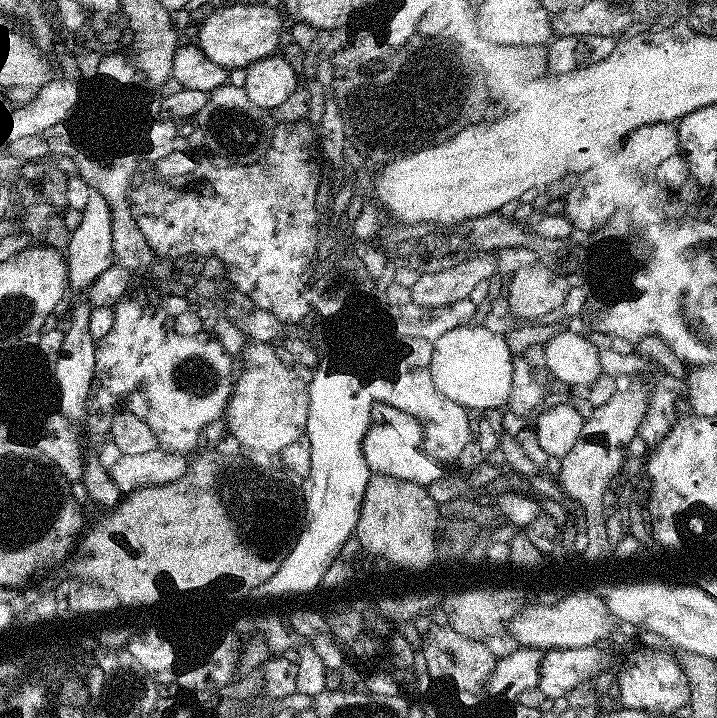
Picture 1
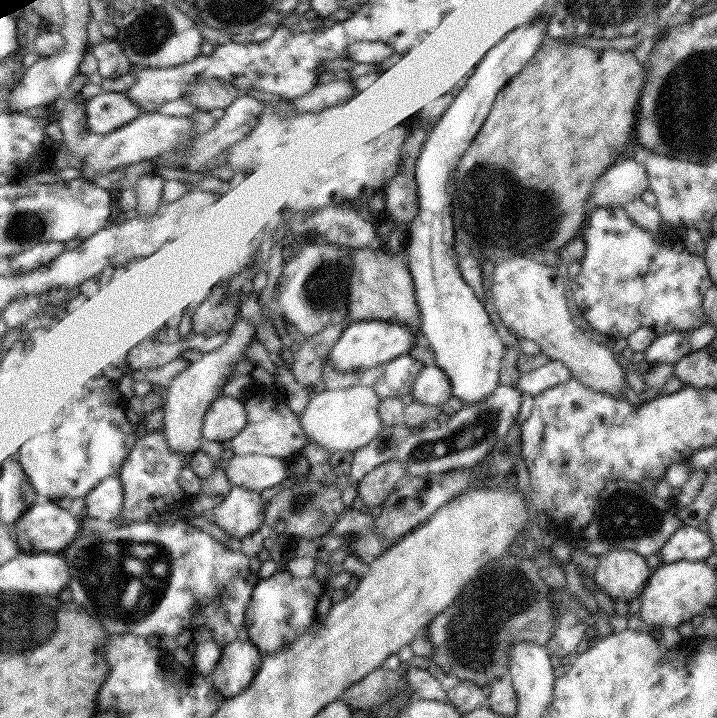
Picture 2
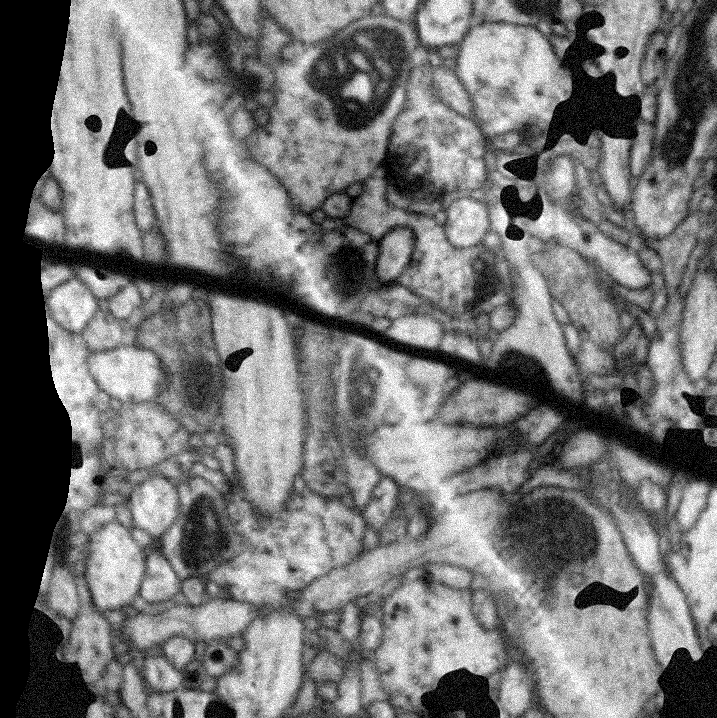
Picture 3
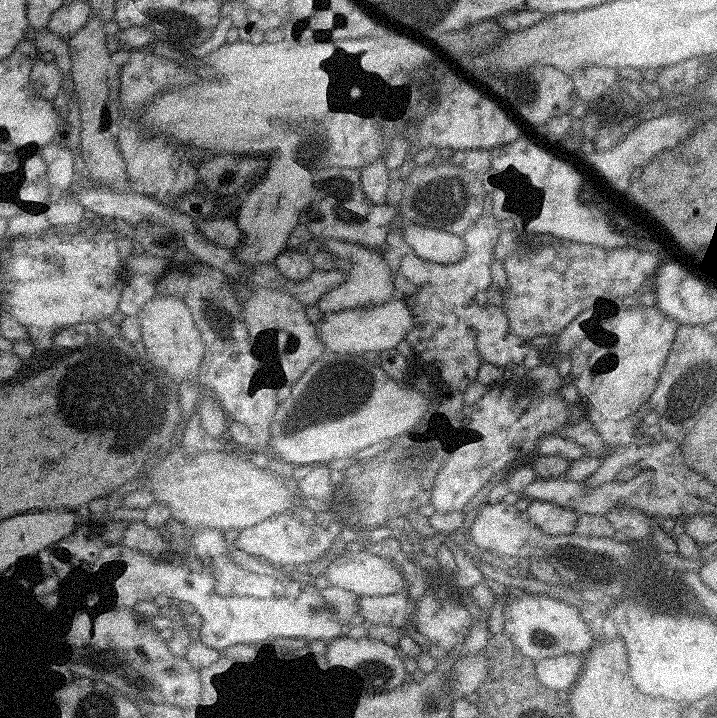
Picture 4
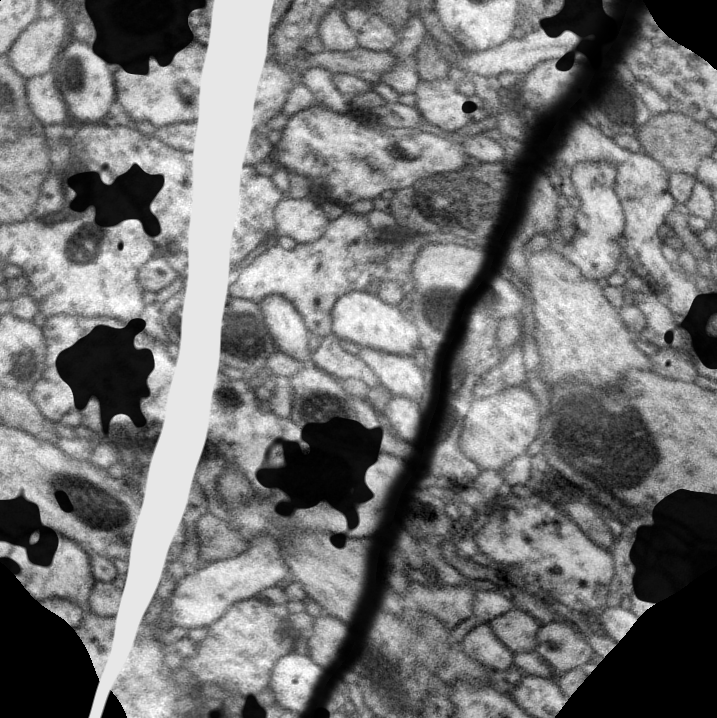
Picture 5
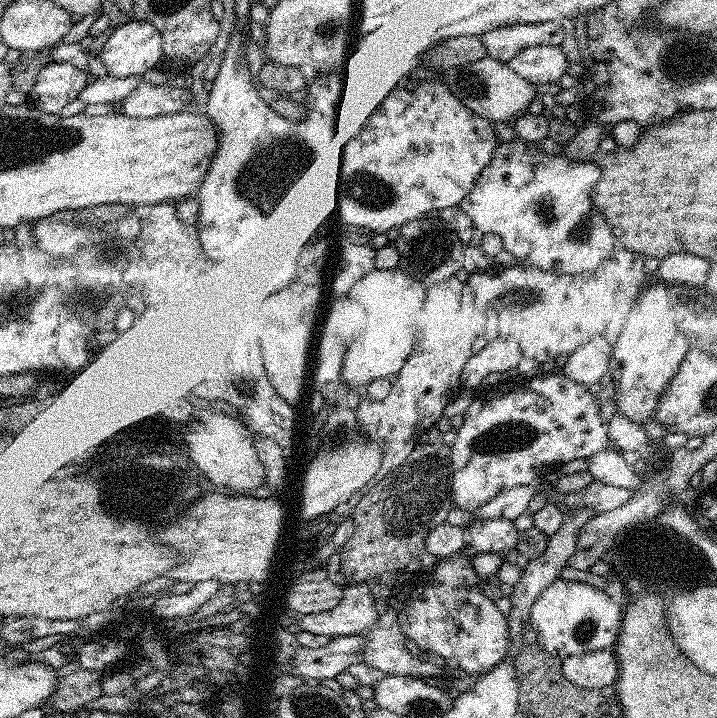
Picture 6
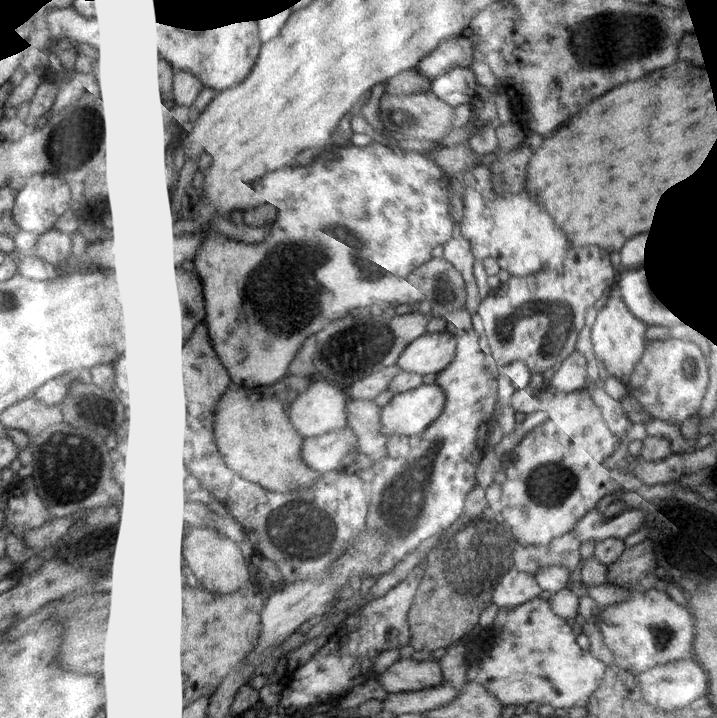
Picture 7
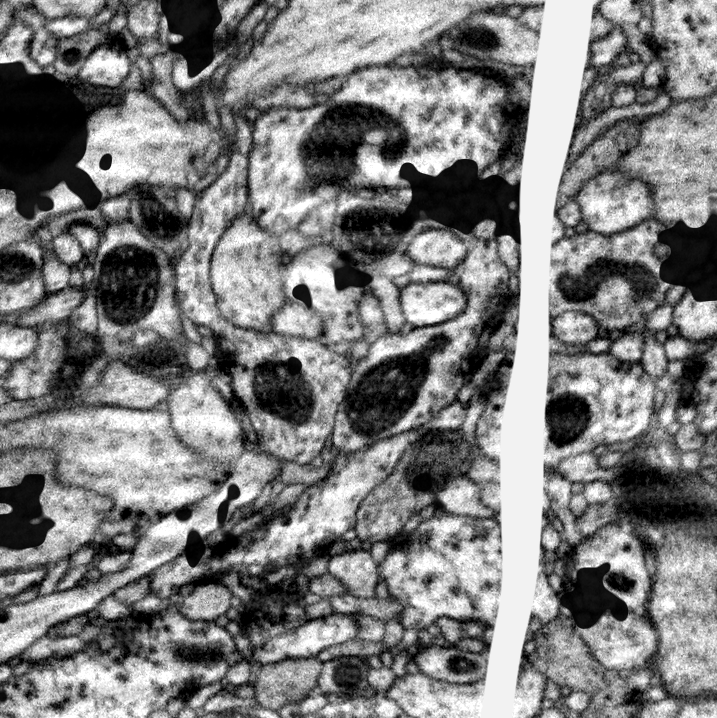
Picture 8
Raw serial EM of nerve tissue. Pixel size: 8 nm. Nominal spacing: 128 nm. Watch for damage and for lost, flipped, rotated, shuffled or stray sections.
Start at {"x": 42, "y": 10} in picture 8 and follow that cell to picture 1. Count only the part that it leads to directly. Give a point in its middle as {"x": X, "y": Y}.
{"x": 233, "y": 36}

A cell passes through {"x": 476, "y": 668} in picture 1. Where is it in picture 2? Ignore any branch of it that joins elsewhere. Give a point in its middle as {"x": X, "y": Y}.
{"x": 211, "y": 94}

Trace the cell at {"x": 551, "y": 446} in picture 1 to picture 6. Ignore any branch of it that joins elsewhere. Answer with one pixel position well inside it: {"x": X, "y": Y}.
{"x": 498, "y": 356}

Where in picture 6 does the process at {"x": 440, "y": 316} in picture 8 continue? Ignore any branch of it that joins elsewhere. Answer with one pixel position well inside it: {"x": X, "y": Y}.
{"x": 385, "y": 351}

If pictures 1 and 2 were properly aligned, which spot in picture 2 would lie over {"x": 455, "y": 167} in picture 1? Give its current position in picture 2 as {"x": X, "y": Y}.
{"x": 423, "y": 581}

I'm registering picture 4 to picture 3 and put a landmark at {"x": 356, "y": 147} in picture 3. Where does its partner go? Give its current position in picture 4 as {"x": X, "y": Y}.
{"x": 560, "y": 204}

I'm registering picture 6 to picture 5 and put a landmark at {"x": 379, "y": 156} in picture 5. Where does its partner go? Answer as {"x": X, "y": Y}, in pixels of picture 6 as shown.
{"x": 491, "y": 454}

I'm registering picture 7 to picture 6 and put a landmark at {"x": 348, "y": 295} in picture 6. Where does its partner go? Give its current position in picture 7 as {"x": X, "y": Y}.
{"x": 388, "y": 368}

